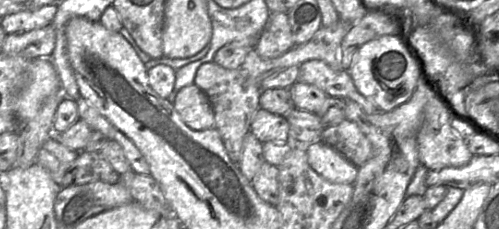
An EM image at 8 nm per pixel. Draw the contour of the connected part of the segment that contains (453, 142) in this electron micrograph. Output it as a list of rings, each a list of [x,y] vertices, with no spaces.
[[[432,96],[424,107],[424,120],[417,135],[419,160],[428,170],[440,170],[446,167],[462,167],[474,156],[464,140],[451,126],[455,115],[449,105]]]

